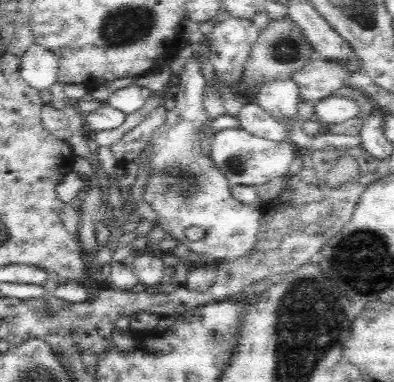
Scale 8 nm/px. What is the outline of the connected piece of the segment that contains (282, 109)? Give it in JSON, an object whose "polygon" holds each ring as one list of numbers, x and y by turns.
{"polygon":[[291,78,263,82,257,94,257,104,288,132,284,119,298,118,299,92,299,87]]}

